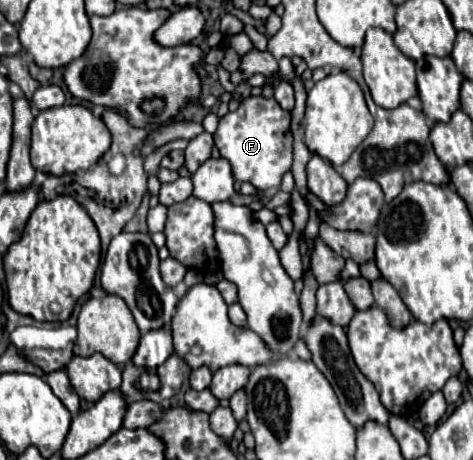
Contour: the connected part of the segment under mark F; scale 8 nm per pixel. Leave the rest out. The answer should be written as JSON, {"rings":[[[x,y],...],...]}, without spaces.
{"rings":[[[249,96],[241,102],[235,112],[227,112],[213,134],[215,146],[221,156],[231,162],[233,176],[239,182],[249,182],[257,190],[279,188],[283,174],[293,164],[293,134],[291,134],[291,112],[279,108],[273,98]]]}

